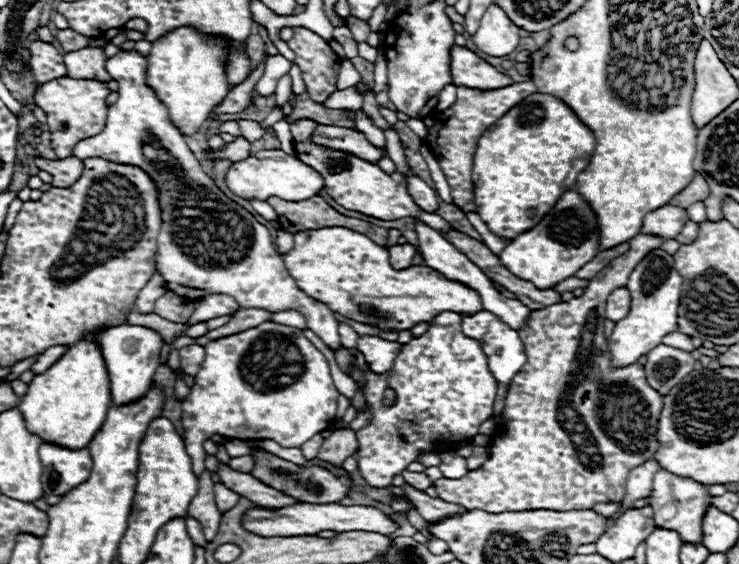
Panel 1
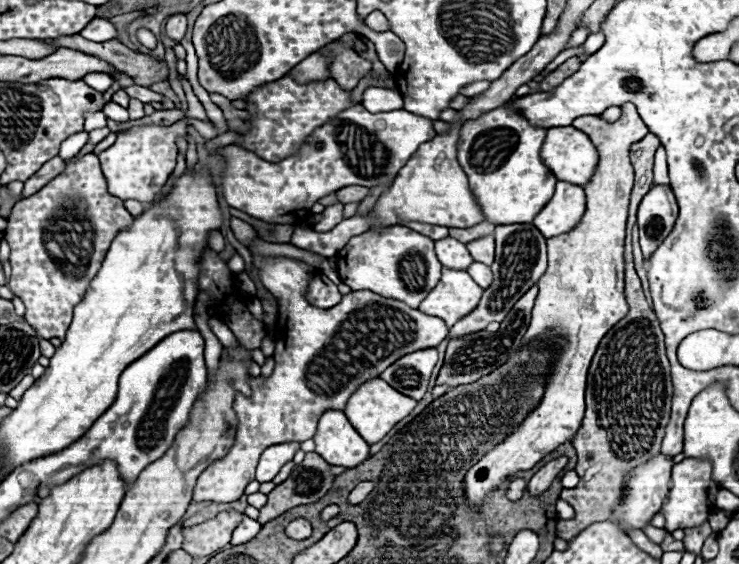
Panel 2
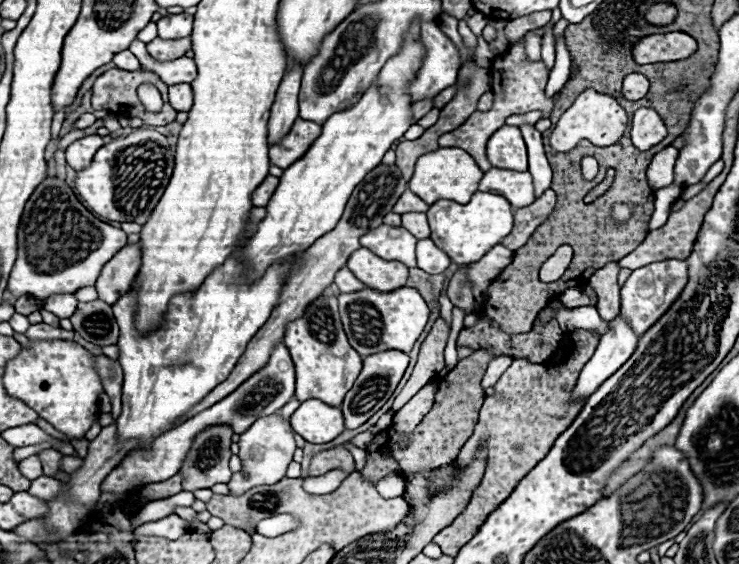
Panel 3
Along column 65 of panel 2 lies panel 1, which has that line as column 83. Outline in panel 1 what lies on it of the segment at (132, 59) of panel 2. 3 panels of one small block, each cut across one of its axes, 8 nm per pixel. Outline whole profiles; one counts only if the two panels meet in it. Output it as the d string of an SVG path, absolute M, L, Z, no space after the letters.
M70 28L60 30L60 32L56 34L56 38L60 40L60 44L62 44L64 50L80 50L80 48L88 46L88 42L90 42L90 38L84 38L82 34L76 34L76 32L70 30Z

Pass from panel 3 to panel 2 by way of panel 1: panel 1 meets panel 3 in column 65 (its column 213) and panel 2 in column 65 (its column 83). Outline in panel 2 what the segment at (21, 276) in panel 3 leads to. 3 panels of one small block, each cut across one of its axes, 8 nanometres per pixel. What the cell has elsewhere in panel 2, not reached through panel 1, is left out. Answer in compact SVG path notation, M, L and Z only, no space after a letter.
M82 132L82 134L74 134L74 136L70 136L70 138L66 138L66 142L62 142L62 146L60 146L60 158L74 158L84 146L86 146L86 142L88 142L88 132Z

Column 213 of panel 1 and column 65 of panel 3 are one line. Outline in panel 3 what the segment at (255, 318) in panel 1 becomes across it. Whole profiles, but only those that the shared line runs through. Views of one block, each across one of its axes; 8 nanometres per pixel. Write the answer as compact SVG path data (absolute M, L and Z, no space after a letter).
M32 324L24 336L28 340L72 340L74 332L68 332L68 330L62 330L62 328L52 328L48 324Z

